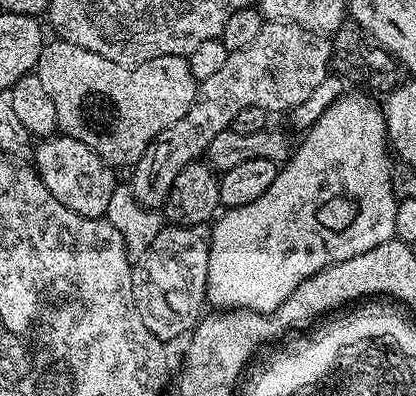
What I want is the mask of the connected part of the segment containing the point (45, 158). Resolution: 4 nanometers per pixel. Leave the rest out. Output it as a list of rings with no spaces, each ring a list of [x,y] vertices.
[[[55,134],[42,139],[38,144],[33,150],[33,153],[35,152],[33,166],[36,175],[42,179],[43,185],[53,198],[83,217],[102,219],[107,213],[109,198],[117,187],[116,171],[95,151],[71,136]]]

